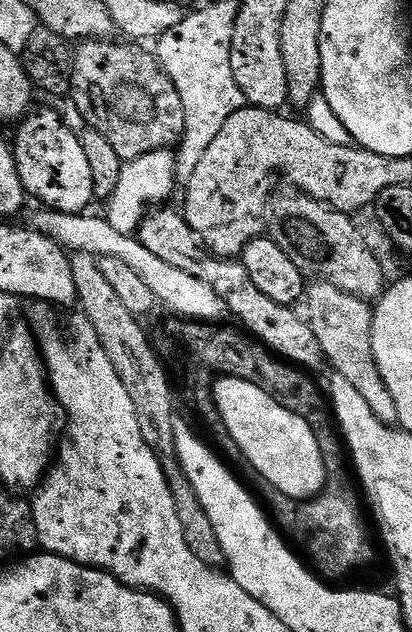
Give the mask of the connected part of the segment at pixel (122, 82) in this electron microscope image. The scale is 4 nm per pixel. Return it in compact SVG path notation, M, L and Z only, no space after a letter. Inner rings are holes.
M111 38L105 40L85 40L74 49L73 59L71 62L71 91L69 93L69 100L72 100L72 102L75 103L76 110L79 111L81 115L83 115L84 121L82 123L88 128L95 128L101 134L105 134L105 138L108 139L110 143L112 143L113 150L117 150L117 154L125 162L129 160L136 160L137 158L141 158L150 152L167 150L172 146L178 145L183 139L183 133L186 130L186 126L185 109L182 106L181 96L179 95L177 88L170 80L170 78L167 77L166 71L159 64L158 59L156 59L156 57L152 55L150 51L147 53L146 50L143 49L146 47L136 46L131 42L114 44L115 42L116 41Z

